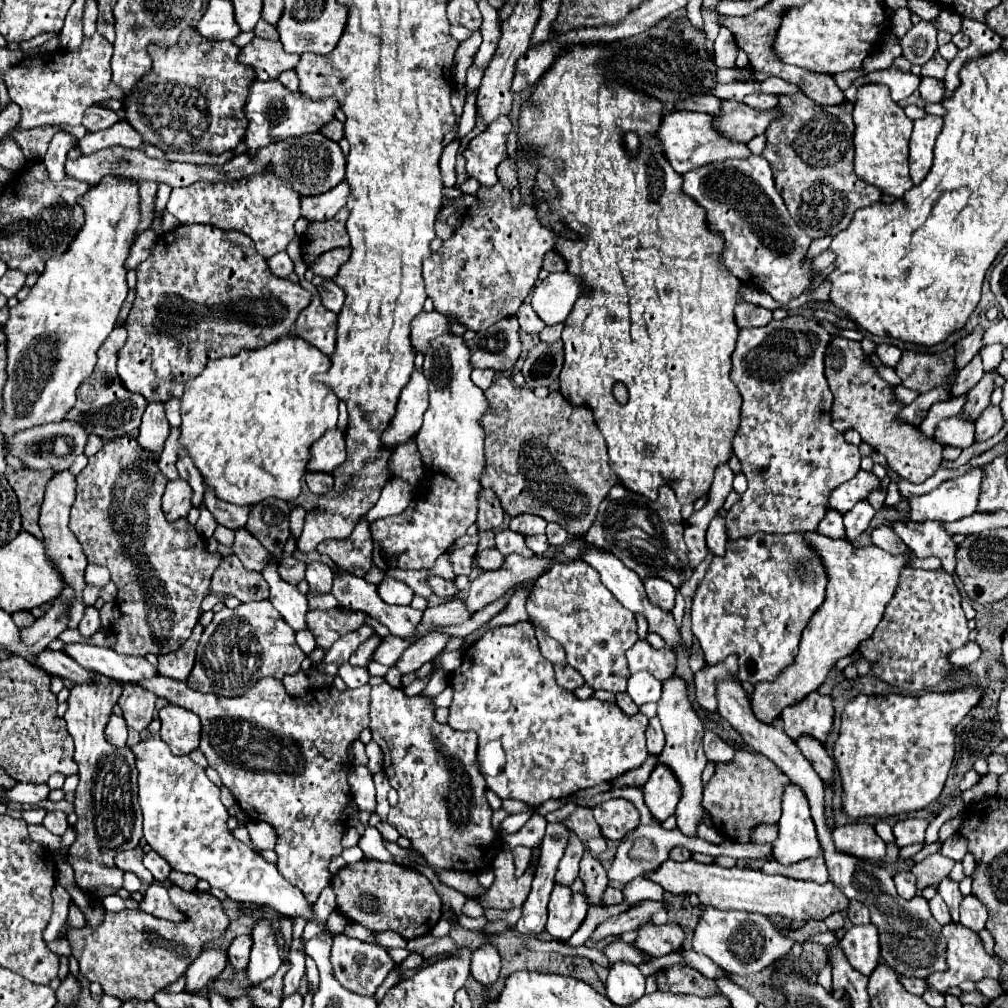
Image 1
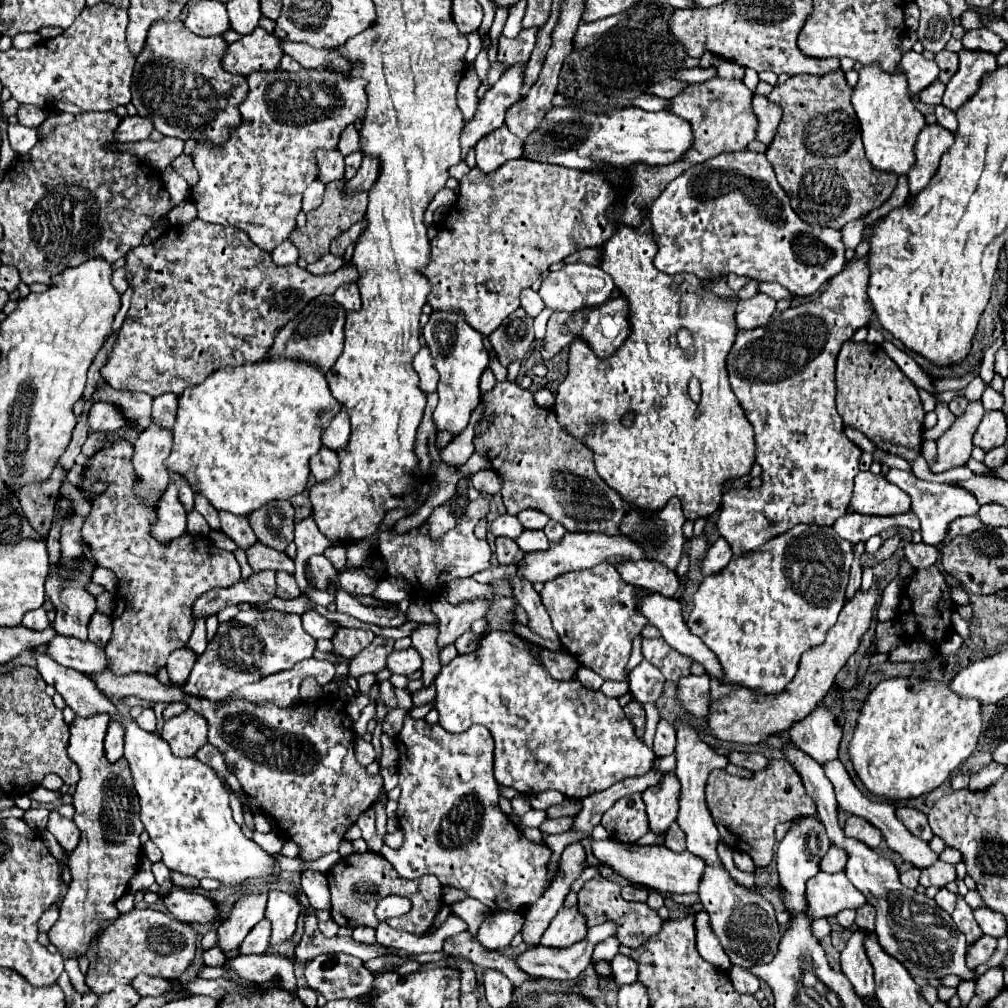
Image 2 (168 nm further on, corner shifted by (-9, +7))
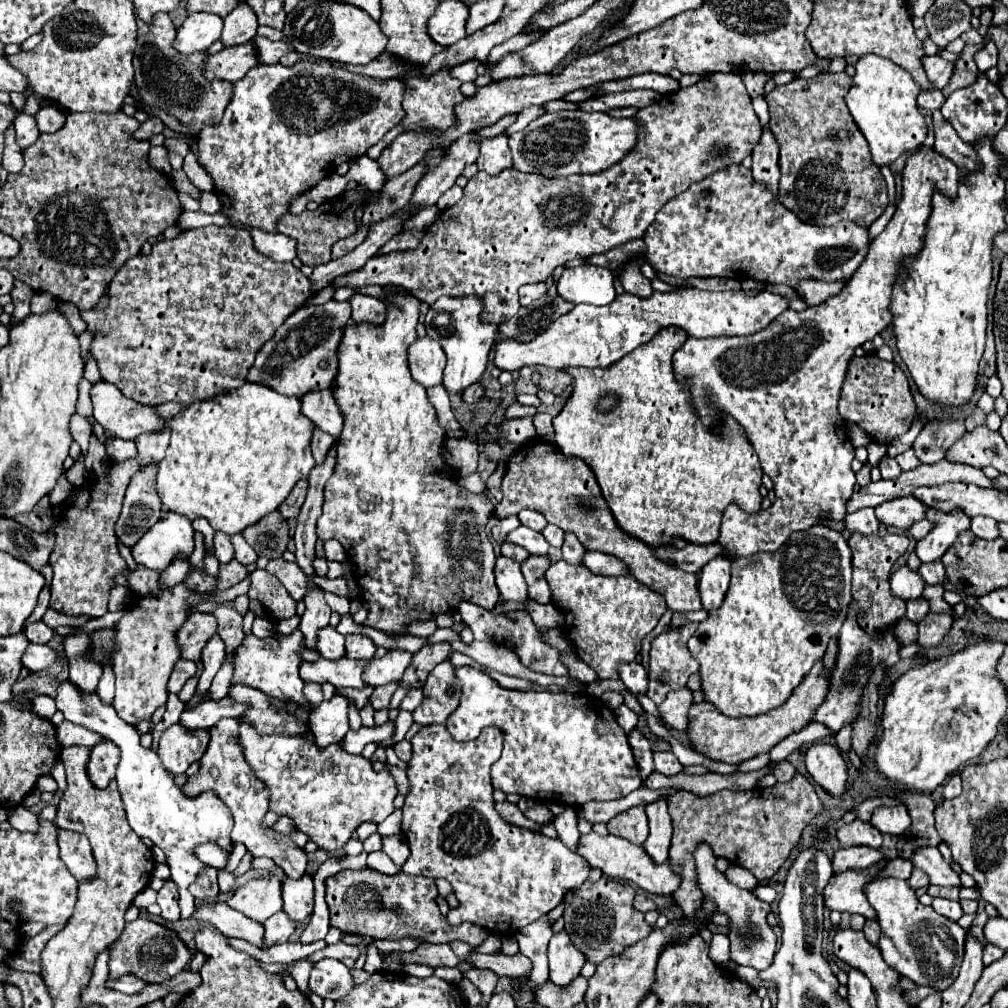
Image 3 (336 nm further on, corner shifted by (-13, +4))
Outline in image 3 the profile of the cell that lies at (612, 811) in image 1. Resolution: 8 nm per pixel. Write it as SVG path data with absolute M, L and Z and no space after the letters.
M631 807L631 811L623 811L623 815L615 815L615 819L607 823L607 829L615 837L623 837L635 845L641 845L649 835L645 807Z

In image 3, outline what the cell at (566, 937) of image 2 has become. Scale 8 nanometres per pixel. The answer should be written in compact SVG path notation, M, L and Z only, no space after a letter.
M559 931L549 941L549 979L555 985L567 985L575 979L585 963L583 953L571 943L567 931Z

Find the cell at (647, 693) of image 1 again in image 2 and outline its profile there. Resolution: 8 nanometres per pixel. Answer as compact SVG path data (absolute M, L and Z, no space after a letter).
M643 660L629 672L629 692L637 702L655 702L663 692L663 674L659 668Z

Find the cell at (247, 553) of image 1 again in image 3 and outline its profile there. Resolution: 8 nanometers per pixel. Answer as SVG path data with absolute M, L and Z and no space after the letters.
M271 559L265 567L269 573L273 573L289 591L289 595L297 601L303 599L303 595L307 593L307 577L303 575L303 571L299 569L297 563L289 563L285 559Z

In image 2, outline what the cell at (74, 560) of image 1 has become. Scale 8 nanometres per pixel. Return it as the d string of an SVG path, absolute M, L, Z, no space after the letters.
M83 560L79 572L75 572L75 578L67 584L59 584L61 572L63 568L57 566L45 582L45 594L51 598L57 612L53 628L61 636L87 640L87 624L91 614L95 612L95 598L87 596L83 580L91 578L93 564L89 560Z

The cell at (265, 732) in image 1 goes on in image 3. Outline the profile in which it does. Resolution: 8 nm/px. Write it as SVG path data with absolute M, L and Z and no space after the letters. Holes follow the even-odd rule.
M239 721L239 745L243 747L245 761L249 763L253 773L271 791L269 811L291 817L295 823L295 829L305 833L309 837L309 841L317 843L319 849L325 849L325 851L341 849L349 841L351 833L363 821L381 823L387 815L391 815L395 811L393 799L397 795L397 785L389 771L375 773L371 763L365 757L343 751L343 747L339 743L331 743L327 747L319 747L319 745L315 747L315 735L311 731L303 733L303 735L279 735L279 733L261 735L259 731L255 731L253 723ZM325 763L329 763L331 769L335 767L337 771L325 771Z

